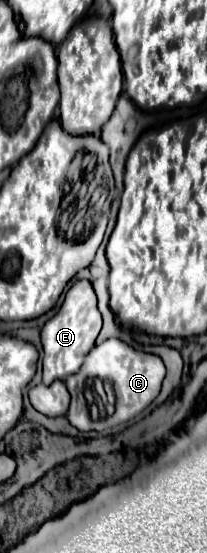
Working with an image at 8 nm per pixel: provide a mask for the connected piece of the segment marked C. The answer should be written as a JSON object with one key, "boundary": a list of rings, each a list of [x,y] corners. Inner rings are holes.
{"boundary":[[[110,338],[110,340],[106,340],[106,342],[98,344],[98,346],[94,346],[94,350],[86,355],[78,374],[92,374],[92,376],[86,378],[86,381],[97,377],[103,380],[112,380],[112,386],[114,386],[114,392],[116,392],[116,398],[118,398],[114,416],[110,416],[106,420],[100,420],[100,422],[94,422],[90,417],[90,412],[84,410],[84,400],[74,400],[72,402],[74,408],[70,412],[70,422],[76,428],[80,428],[82,432],[90,432],[90,430],[102,432],[106,428],[112,428],[112,426],[118,426],[122,422],[132,420],[146,406],[150,406],[154,402],[154,398],[160,394],[162,380],[166,376],[166,368],[164,368],[164,362],[158,356],[152,356],[152,354],[146,354],[146,352],[138,352],[132,346],[128,346],[126,342]],[[76,402],[82,402],[82,404],[76,404]]]}

